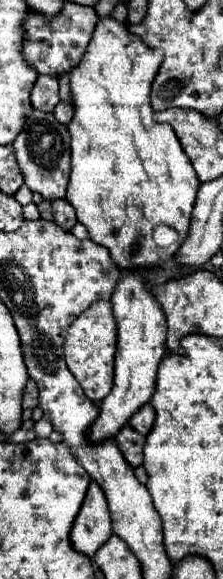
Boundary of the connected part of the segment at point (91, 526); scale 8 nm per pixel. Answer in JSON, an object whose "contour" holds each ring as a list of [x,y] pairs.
{"contour":[[[91,482],[75,524],[71,526],[69,540],[77,552],[93,558],[97,548],[101,548],[101,544],[105,544],[111,534],[111,518],[105,494],[97,482]]]}

